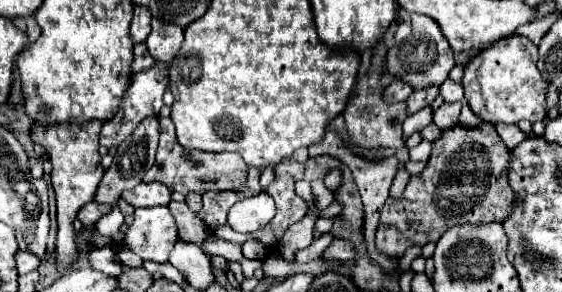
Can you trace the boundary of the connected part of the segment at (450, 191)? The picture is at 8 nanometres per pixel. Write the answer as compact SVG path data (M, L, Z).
M481 123L479 127L473 127L473 129L455 125L453 129L443 131L441 137L433 141L433 151L425 169L417 177L411 177L409 185L405 187L403 199L401 201L389 199L383 205L379 229L375 235L377 249L385 251L391 257L401 257L405 249L411 245L423 247L429 241L439 241L439 237L455 225L487 223L487 221L503 223L513 211L513 203L515 203L515 195L507 181L509 155L511 155L509 149L503 145L503 141L499 141L499 135L495 133L493 125Z

